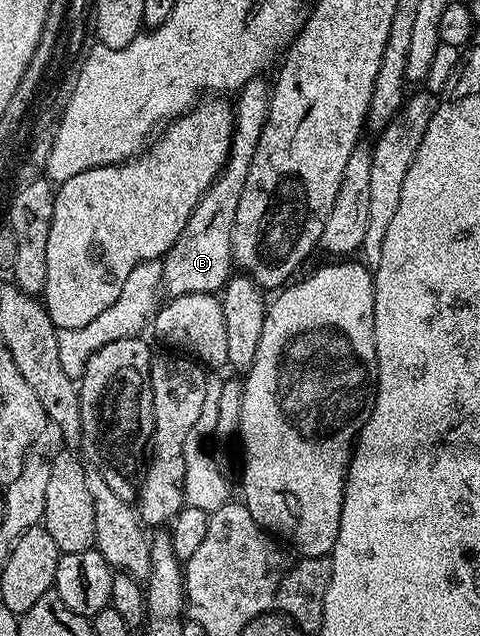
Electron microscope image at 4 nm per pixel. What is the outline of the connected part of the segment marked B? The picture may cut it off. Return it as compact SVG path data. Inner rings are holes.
M263 78L250 80L240 88L233 100L235 109L235 129L231 135L231 149L219 177L205 190L197 202L185 230L173 242L173 246L163 261L162 291L168 297L187 294L218 293L233 275L231 258L231 235L233 222L237 218L237 205L241 202L241 190L245 190L245 174L249 174L249 162L257 151L257 142L261 142L261 130L267 121L271 105L271 88Z

